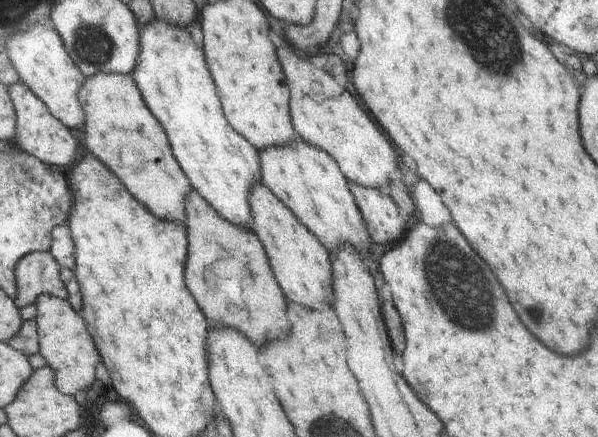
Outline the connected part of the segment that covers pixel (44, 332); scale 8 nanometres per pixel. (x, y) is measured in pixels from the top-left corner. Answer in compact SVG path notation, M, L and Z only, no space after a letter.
M40 295L36 300L40 351L47 361L47 366L55 370L57 388L65 394L75 396L79 390L85 390L95 380L95 368L99 364L99 350L96 341L89 334L85 320L77 314L68 299L60 299L53 295Z

